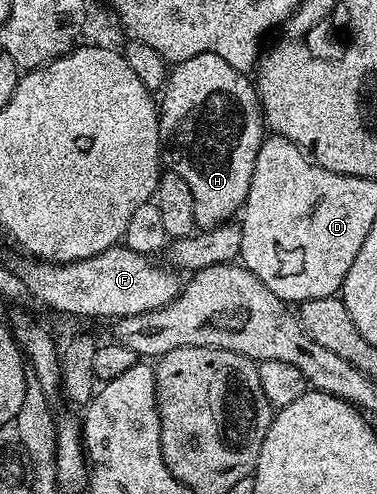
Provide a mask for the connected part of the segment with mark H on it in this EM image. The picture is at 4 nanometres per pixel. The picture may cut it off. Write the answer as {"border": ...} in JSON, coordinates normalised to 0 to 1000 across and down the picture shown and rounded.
{"border":[[[533,107],[451,138],[419,219],[427,322],[451,346],[501,372],[501,385],[512,391],[520,462],[573,460],[621,445],[655,403],[671,334],[703,279],[698,221],[687,213],[674,166],[647,146],[618,140],[607,123],[565,107]]]}

